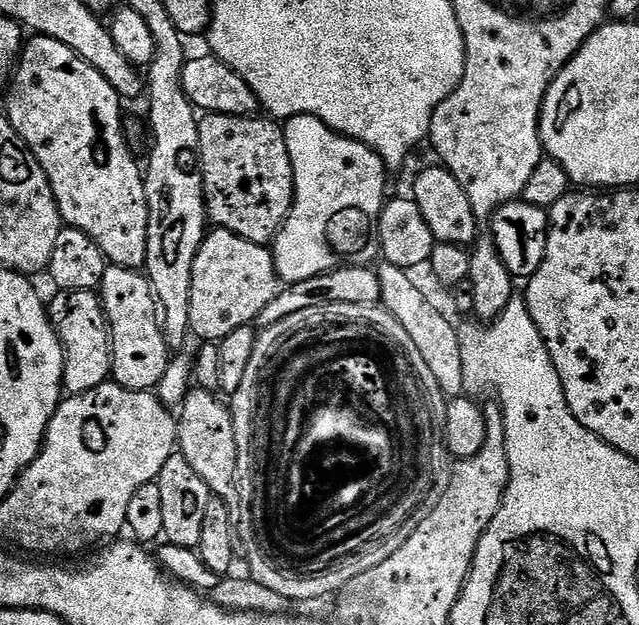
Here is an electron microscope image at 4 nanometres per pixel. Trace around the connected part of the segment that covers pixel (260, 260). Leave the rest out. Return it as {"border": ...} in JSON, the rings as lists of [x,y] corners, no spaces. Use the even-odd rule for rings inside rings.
{"border":[[[212,229],[193,260],[189,300],[191,334],[203,342],[218,343],[229,332],[251,326],[258,314],[281,290],[275,260],[267,246],[258,246],[228,230]]]}

